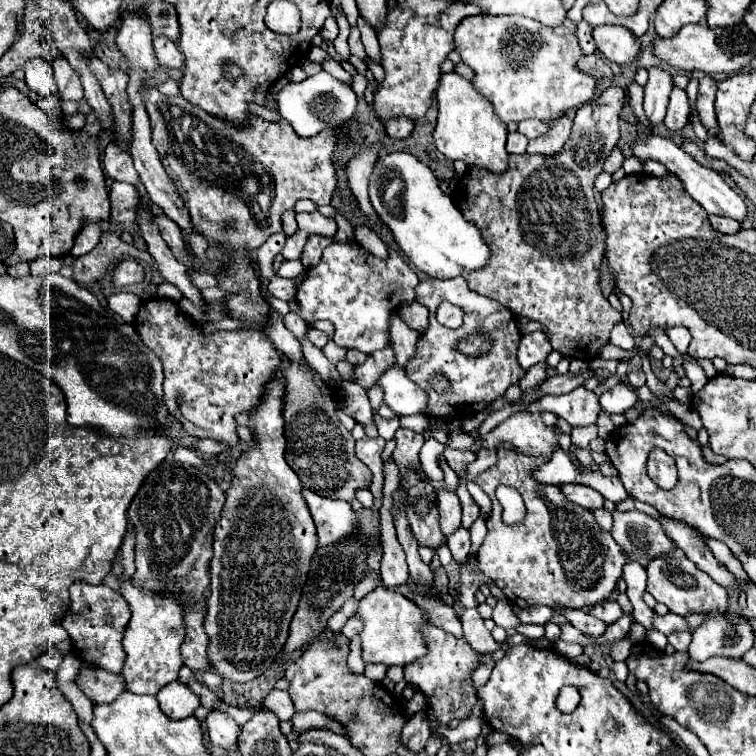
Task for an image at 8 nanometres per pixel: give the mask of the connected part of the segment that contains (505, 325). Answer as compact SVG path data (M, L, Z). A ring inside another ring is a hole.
M426 278L416 286L416 300L424 304L430 310L428 316L428 328L420 334L420 340L416 344L416 354L408 360L406 364L406 376L420 386L426 396L426 416L430 418L458 418L462 414L476 414L482 408L488 406L488 402L496 394L504 394L510 384L518 384L518 380L524 376L524 370L520 368L516 360L516 348L520 342L520 330L518 330L518 320L514 318L512 312L502 308L496 300L484 298L476 292L472 292L466 284L464 278L452 278L452 280L438 280L438 278ZM448 300L450 304L458 306L464 312L464 324L456 330L440 326L436 322L436 308L440 302ZM470 330L486 330L492 340L494 348L490 354L478 356L478 358L468 358L460 352L456 352L456 342L464 338ZM432 374L444 374L452 382L452 390L446 394L438 394L436 390L430 388L428 378Z

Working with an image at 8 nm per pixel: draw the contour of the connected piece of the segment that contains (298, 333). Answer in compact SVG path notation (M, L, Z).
M288 312L288 314L284 316L284 324L286 324L286 328L288 328L298 340L302 340L304 334L306 334L306 330L308 330L308 324L306 324L304 320L300 320L300 316L296 316L294 312Z

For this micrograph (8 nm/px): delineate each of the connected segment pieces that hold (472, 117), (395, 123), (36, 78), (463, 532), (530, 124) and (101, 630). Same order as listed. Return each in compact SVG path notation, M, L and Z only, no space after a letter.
M442 74L440 86L436 90L438 98L438 124L434 130L434 142L440 154L448 160L462 160L468 166L488 168L494 174L504 174L508 170L506 152L506 124L492 112L488 104L468 80L458 74Z
M394 118L392 122L386 124L386 134L394 140L404 140L412 134L414 122L410 118Z
M44 58L28 60L24 64L24 72L26 72L24 80L26 80L28 88L36 90L40 96L56 96L56 98L60 98L52 66Z
M458 528L452 536L448 536L448 548L458 564L466 564L470 556L470 532L466 528Z
M524 120L524 122L518 124L518 132L524 134L526 138L536 138L536 136L544 134L546 128L548 126L544 122L536 122L536 120Z
M76 582L70 586L70 610L64 616L62 626L68 630L74 642L74 654L80 660L92 662L98 668L118 674L126 658L122 636L124 636L130 616L132 616L130 608L120 592L114 592L104 584L90 586L86 582Z

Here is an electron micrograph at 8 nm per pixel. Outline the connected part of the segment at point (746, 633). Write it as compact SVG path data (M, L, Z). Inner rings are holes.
M706 612L702 626L692 632L692 642L688 654L692 660L708 660L710 656L728 656L742 658L754 644L754 630L744 618L738 624L732 624L726 612Z

